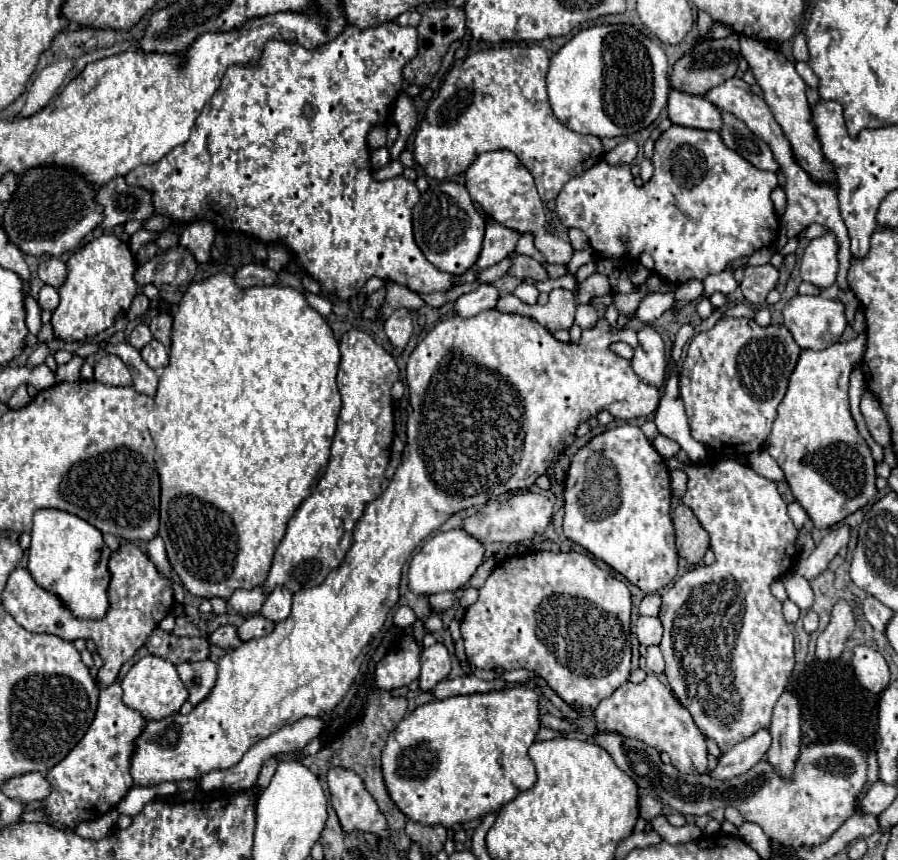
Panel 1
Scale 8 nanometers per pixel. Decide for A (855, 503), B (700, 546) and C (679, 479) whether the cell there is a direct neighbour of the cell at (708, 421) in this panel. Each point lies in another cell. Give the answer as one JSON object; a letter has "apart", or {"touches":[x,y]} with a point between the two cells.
{"A":{"touches":[782,399]},"B":"apart","C":"apart"}

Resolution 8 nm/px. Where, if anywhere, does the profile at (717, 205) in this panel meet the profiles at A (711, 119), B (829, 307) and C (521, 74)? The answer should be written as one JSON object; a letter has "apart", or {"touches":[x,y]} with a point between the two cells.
{"A":{"touches":[696,128]},"B":"apart","C":{"touches":[575,176]}}

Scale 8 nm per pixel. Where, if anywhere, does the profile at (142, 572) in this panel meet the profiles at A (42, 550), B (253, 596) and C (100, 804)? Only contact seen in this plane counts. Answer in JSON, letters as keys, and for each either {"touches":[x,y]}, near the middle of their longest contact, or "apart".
{"A":{"touches":[64,601]},"B":"apart","C":{"touches":[108,685]}}

